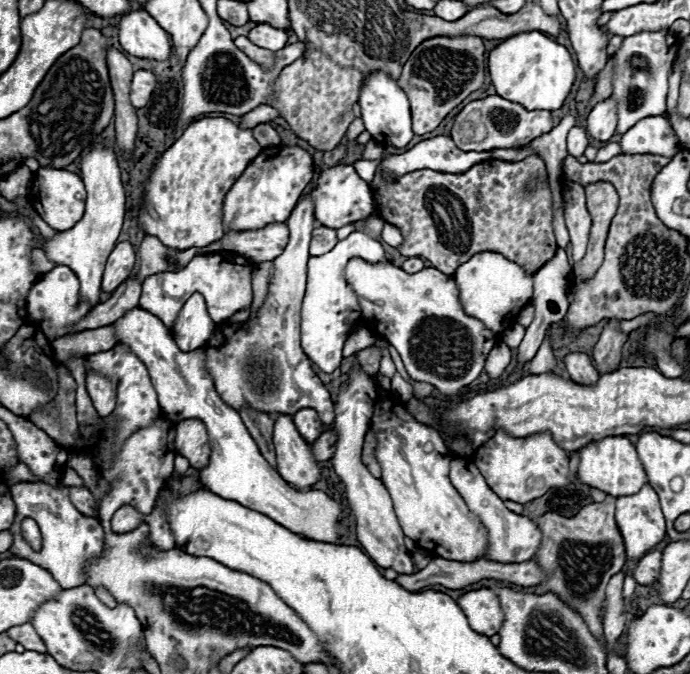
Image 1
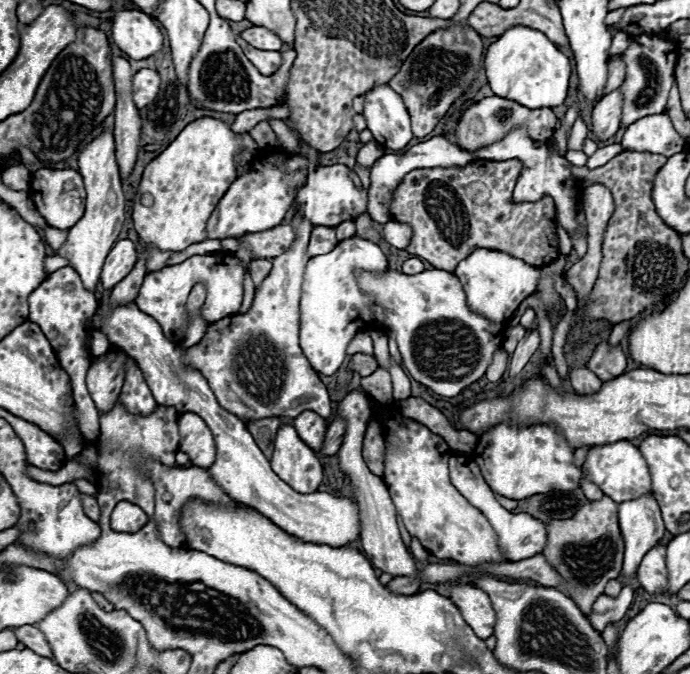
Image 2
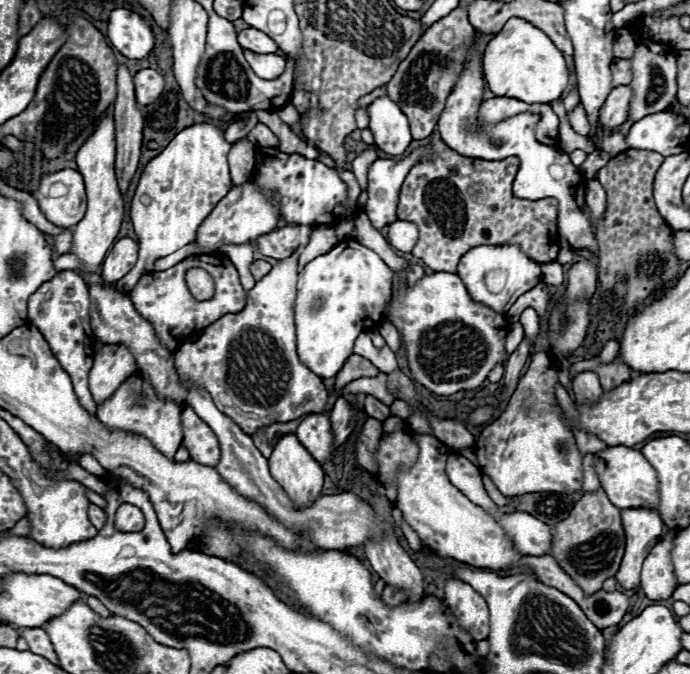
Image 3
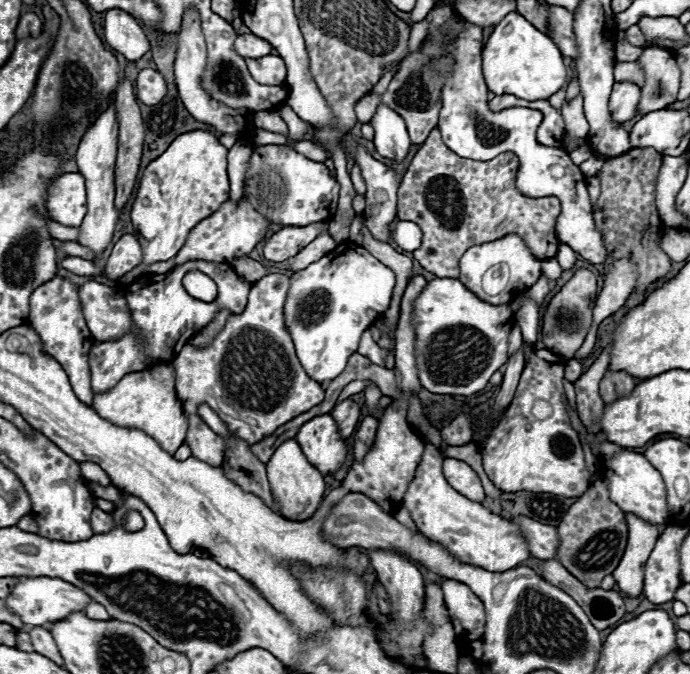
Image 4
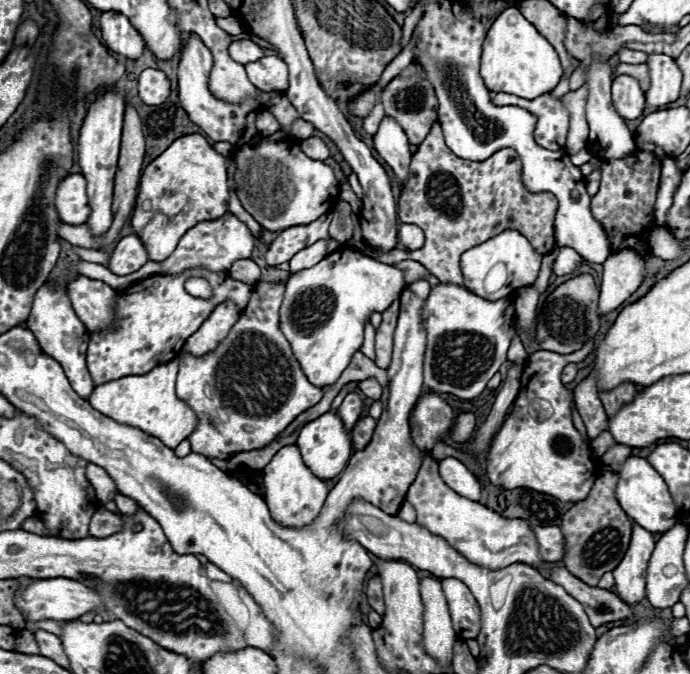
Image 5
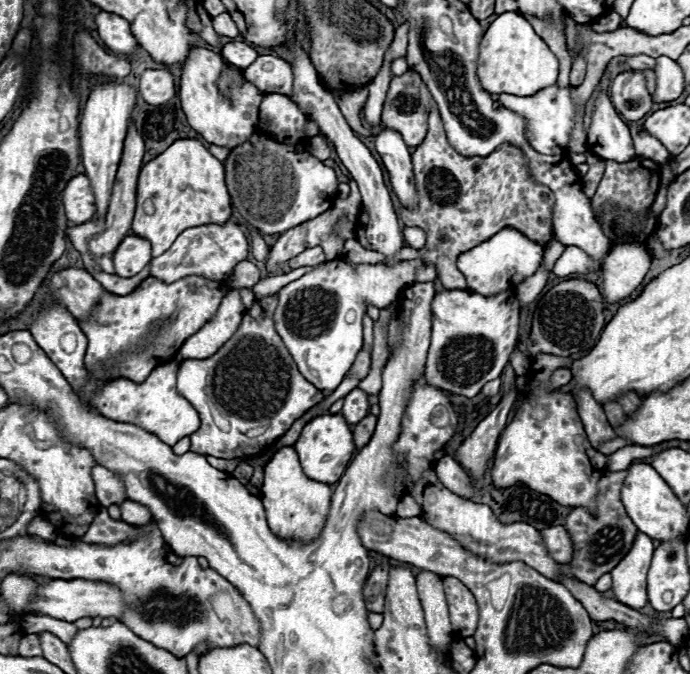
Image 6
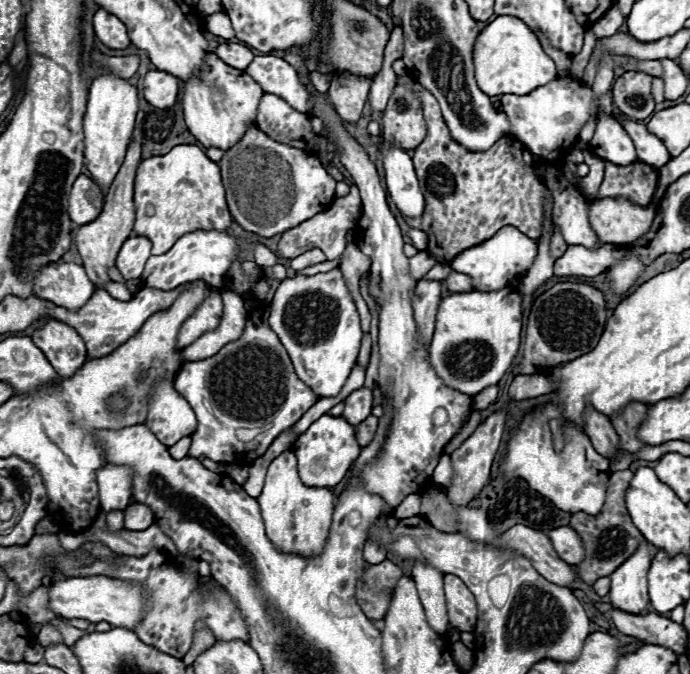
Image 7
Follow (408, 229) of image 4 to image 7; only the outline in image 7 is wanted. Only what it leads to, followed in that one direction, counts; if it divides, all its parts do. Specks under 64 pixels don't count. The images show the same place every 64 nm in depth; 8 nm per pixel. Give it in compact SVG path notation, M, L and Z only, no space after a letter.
M410 228L408 236L410 236L410 240L412 240L412 246L414 246L416 250L424 250L424 248L426 248L426 244L428 244L428 238L426 238L426 234L424 234L422 230L418 230L418 228Z

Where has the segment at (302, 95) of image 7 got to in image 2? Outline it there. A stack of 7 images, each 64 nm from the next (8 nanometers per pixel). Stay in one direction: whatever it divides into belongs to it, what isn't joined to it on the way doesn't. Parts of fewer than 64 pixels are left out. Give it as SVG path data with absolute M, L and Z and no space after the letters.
M240 36L236 38L236 42L242 46L244 54L248 56L248 60L264 74L264 76L270 76L272 72L276 72L282 64L282 56L280 52L270 52L270 50L258 50L254 46L250 46L248 42L244 42Z

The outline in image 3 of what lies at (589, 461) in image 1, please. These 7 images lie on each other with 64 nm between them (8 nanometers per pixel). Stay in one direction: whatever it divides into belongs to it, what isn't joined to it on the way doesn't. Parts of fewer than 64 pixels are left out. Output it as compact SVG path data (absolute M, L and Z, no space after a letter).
M610 446L606 450L600 450L594 454L594 470L600 480L600 486L616 504L618 508L632 508L632 506L648 506L658 508L658 480L656 470L648 464L648 460L642 456L640 450L634 450L630 446Z

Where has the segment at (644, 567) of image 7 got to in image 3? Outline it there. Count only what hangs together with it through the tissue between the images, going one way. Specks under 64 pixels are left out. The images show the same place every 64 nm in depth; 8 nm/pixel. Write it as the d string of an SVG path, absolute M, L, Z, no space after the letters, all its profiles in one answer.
M622 508L622 524L626 532L626 552L622 566L616 574L618 584L624 590L638 588L640 568L648 552L660 542L662 520L654 508Z

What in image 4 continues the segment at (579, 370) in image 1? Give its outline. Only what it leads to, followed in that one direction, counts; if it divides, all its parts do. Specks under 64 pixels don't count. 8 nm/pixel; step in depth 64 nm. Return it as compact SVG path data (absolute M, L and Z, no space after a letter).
M608 344L602 350L602 354L596 358L596 362L590 366L590 370L584 372L574 382L574 386L576 386L576 410L578 410L584 426L592 434L600 432L600 428L596 426L596 420L602 414L604 402L602 402L602 398L598 394L598 382L604 376L608 364L610 364L610 350L612 350L612 344Z

